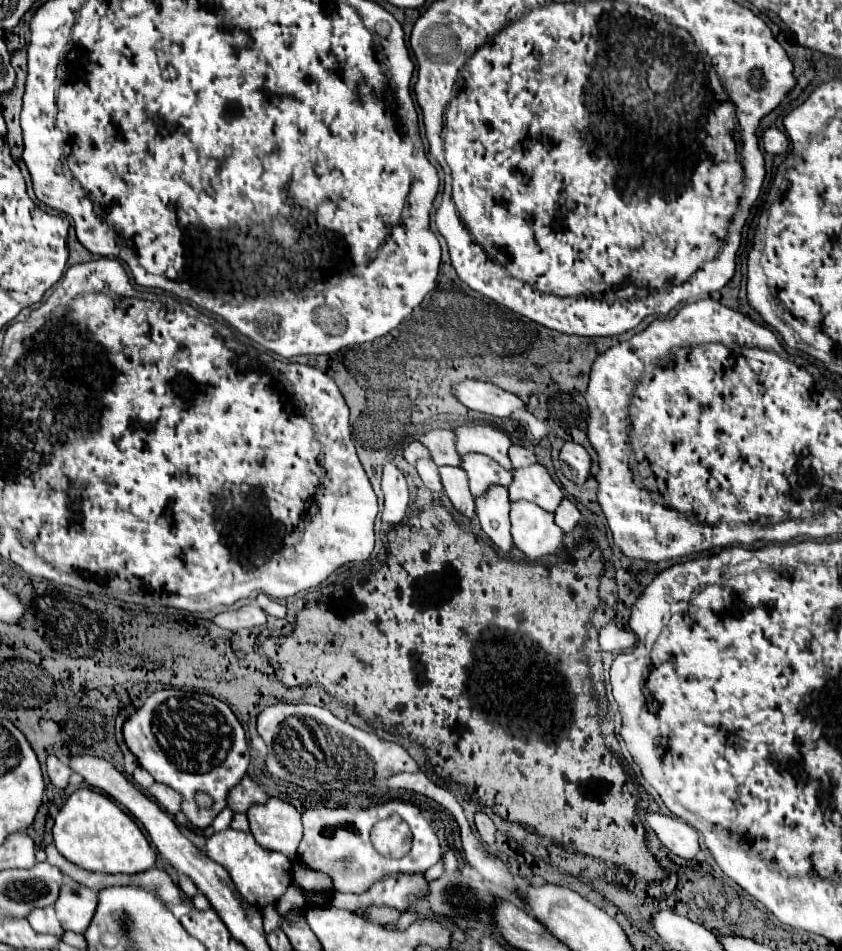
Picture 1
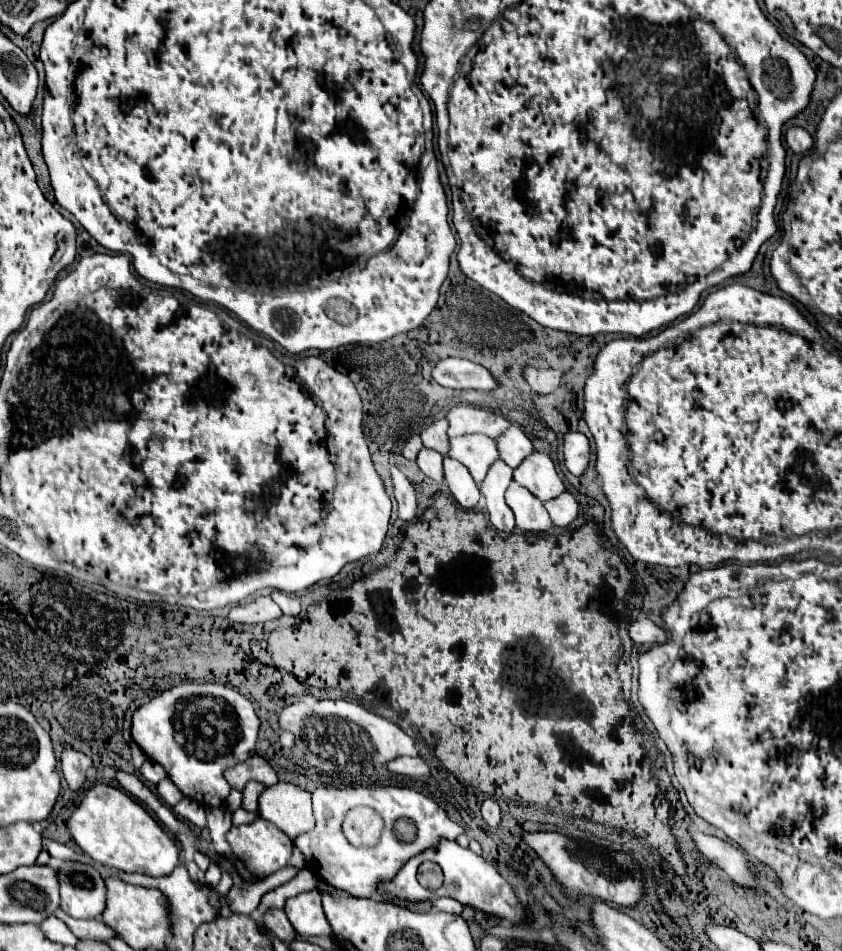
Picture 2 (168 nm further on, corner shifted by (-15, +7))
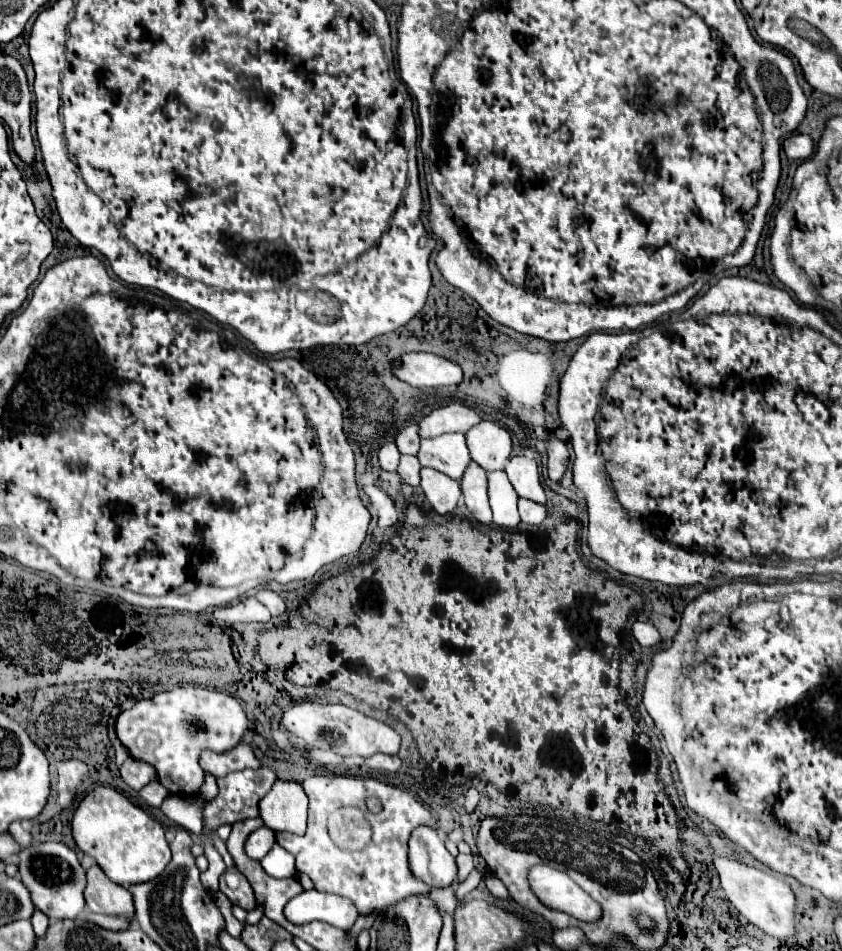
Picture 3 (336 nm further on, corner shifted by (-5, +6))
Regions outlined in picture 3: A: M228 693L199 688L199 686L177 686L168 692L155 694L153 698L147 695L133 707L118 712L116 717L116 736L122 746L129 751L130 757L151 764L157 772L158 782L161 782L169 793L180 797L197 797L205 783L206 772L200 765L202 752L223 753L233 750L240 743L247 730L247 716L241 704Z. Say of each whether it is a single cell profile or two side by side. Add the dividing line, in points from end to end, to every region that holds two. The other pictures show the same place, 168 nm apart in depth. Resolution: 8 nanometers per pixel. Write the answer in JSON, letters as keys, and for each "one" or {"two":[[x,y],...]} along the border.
{"A":"one"}

